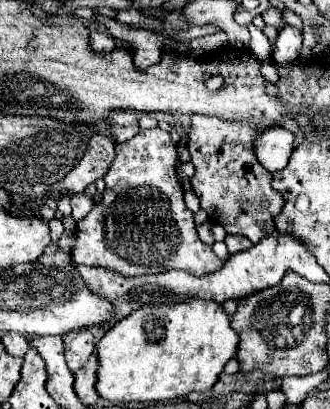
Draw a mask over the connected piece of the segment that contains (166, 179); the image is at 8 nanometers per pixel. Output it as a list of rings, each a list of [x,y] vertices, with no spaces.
[[[159,127],[141,129],[133,139],[117,143],[117,157],[105,175],[103,199],[89,211],[89,215],[77,221],[77,243],[71,253],[75,263],[99,265],[115,269],[121,275],[149,275],[163,273],[171,269],[183,269],[191,275],[209,275],[223,267],[223,261],[197,237],[193,223],[193,213],[185,207],[183,189],[175,177],[175,159],[177,147],[171,141],[171,135]]]

